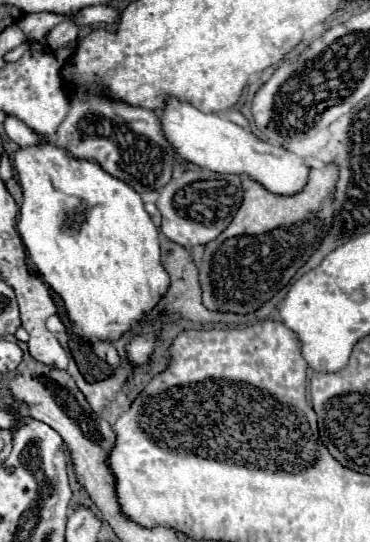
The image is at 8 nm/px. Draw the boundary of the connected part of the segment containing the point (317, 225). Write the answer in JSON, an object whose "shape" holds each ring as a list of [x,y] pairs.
{"shape":[[[334,164],[324,166],[322,170],[310,170],[308,184],[300,194],[294,196],[276,196],[264,190],[252,178],[242,180],[244,198],[242,204],[232,218],[230,226],[212,242],[206,244],[200,270],[200,286],[202,286],[202,302],[212,312],[234,312],[234,314],[250,314],[256,312],[262,304],[266,304],[274,294],[278,294],[290,278],[298,272],[298,268],[312,256],[312,252],[320,246],[326,228],[332,224],[332,194],[334,182],[338,178],[338,168]]]}

